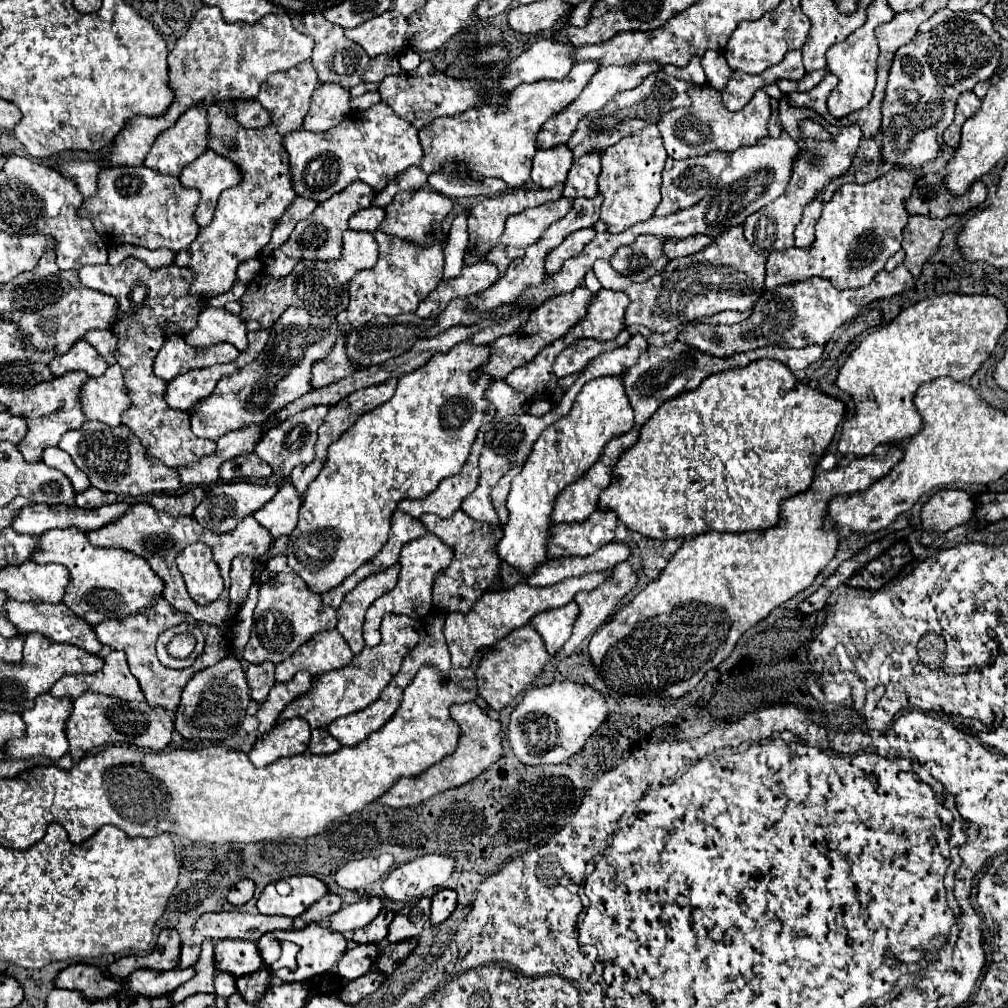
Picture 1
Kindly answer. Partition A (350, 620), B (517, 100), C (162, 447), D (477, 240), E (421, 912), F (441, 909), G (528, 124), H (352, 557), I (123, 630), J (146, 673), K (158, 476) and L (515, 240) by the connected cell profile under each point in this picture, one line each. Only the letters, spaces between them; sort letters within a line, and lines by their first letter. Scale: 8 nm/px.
A
B G
C
D
E
F
H
I J
K
L

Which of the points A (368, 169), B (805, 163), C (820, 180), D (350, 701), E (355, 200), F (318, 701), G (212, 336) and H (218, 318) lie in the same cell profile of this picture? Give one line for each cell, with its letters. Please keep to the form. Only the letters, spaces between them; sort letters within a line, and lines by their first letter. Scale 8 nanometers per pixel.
A
B C
D F
E
G H

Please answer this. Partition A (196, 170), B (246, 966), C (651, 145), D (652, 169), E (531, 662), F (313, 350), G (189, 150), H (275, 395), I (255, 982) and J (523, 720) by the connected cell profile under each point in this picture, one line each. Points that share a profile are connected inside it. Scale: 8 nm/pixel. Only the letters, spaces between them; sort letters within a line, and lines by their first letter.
A
B
C D
E
F H
G
I
J

